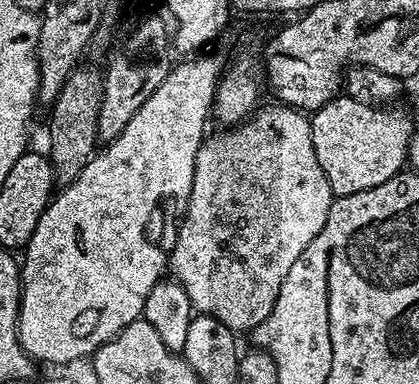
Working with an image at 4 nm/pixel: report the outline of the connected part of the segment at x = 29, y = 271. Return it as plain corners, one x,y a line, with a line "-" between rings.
213,50
205,51
203,54
192,54
181,62
173,63
172,69
166,74
166,78
162,78
162,86
158,86
154,90
154,94
150,94
150,98
146,98
146,102
142,102
142,106
138,106
138,114
134,114
134,118
130,118
130,122
126,122
126,130
122,130
122,134
118,134
118,138
107,141
97,151
96,155
92,157
92,161
86,166
86,170
82,170
82,174
78,174
78,178
74,178
74,182
63,185
53,195
52,199
48,202
48,208
42,214
42,218
38,218
38,226
34,226
34,234
28,240
26,247
23,249
22,263
20,264
20,317
16,319
16,333
20,336
20,345
24,347
24,352
27,356
31,356
33,361
39,362
40,360
44,364
68,364
71,360
80,360
91,357
98,349
108,340
112,340
123,328
130,326
130,322
141,319
144,316
144,307
146,306
146,294
150,294
150,290
154,290
154,286
165,275
168,268
168,257
172,255
174,246
176,245
176,229
178,227
178,221
181,219
182,210
187,208
188,199
190,198
190,190
192,189
192,183
194,182
194,162
198,158
198,150
204,145
206,139
206,131
204,127
207,126
208,120
210,124
210,117
212,116
212,103
216,100
216,86
220,81
220,73
224,71
226,67
226,60
223,60
218,53
212,52

